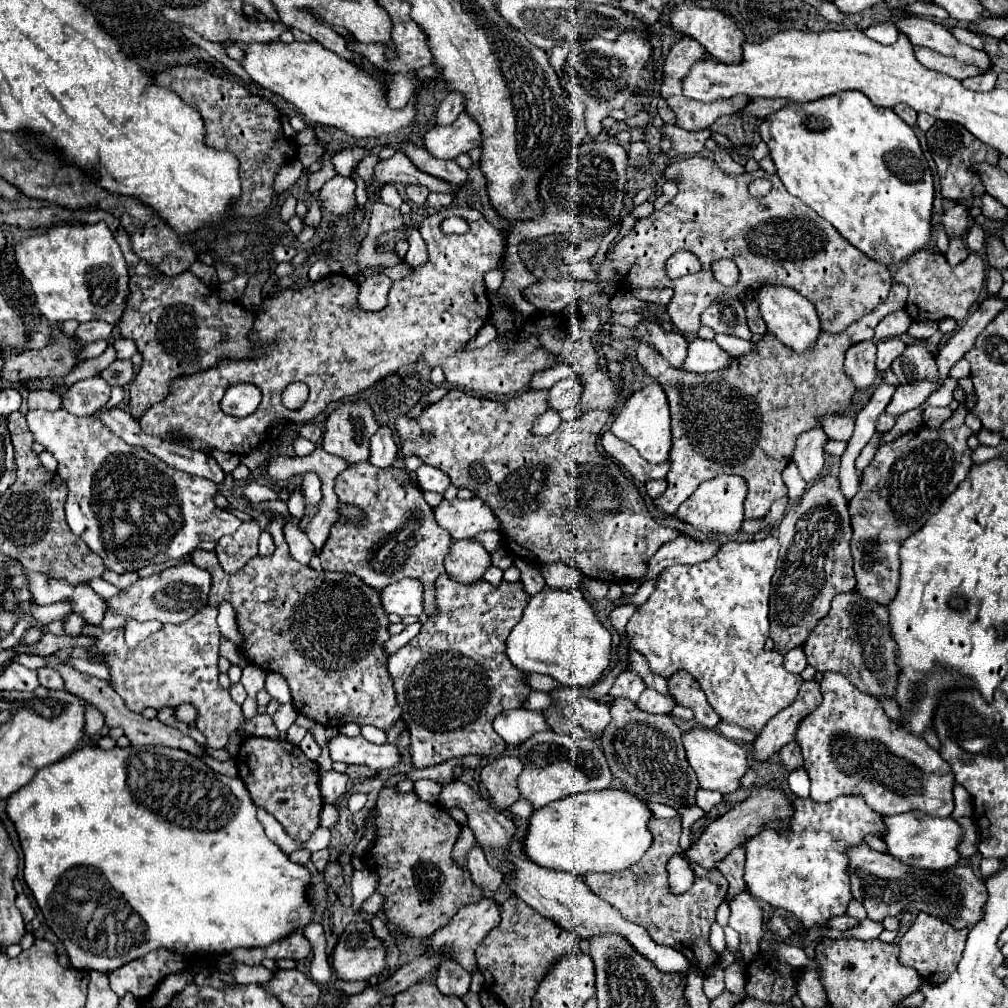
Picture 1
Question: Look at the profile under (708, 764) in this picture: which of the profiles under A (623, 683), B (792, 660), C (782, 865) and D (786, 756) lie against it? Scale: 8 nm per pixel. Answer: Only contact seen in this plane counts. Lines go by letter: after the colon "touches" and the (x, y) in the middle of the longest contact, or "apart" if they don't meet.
A: apart
B: apart
C: apart
D: apart

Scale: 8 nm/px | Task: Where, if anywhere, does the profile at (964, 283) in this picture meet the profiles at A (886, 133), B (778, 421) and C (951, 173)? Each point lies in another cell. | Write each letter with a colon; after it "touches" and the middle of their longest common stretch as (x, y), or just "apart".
A: touches (911, 255)
B: touches (905, 288)
C: apart

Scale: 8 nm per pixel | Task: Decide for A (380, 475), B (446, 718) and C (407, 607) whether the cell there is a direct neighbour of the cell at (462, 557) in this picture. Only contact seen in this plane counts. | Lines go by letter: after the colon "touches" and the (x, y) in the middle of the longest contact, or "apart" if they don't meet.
A: touches (446, 557)
B: touches (460, 584)
C: apart

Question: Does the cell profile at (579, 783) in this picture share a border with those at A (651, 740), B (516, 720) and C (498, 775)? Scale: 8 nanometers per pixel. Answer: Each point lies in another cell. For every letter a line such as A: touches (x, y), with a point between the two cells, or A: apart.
A: touches (605, 757)
B: touches (531, 736)
C: touches (519, 774)

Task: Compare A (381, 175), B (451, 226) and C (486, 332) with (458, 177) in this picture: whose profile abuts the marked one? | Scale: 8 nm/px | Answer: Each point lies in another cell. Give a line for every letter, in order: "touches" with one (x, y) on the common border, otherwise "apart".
A: touches (427, 172)
B: apart
C: apart

